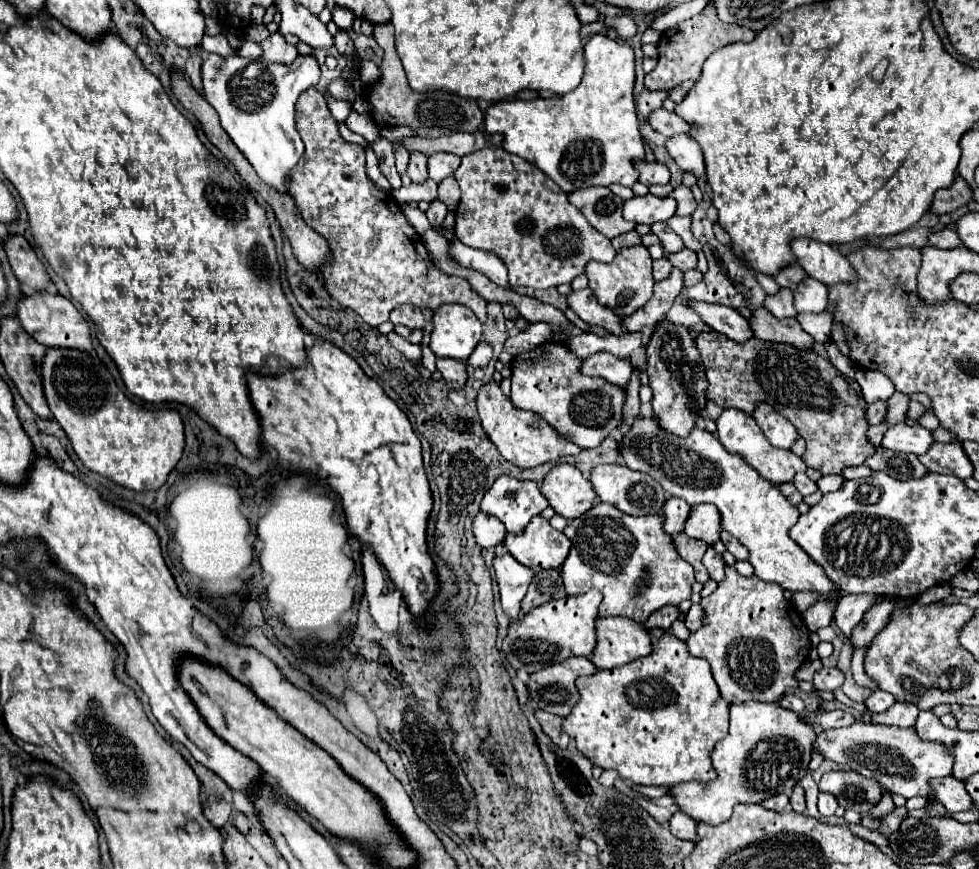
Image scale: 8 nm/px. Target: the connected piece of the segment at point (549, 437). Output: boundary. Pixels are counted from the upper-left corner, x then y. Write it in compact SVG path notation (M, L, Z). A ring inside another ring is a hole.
M491 381L491 383L487 383L479 389L479 393L477 393L477 411L479 411L481 427L483 427L485 435L491 439L491 443L497 447L497 451L509 463L513 463L521 469L537 467L541 463L547 463L547 461L553 461L553 459L565 457L565 455L579 455L579 451L581 451L575 443L567 441L561 435L557 435L553 431L553 427L549 427L541 417L533 415L531 411L515 409L511 405L511 401L501 393L499 383L495 383L495 381Z

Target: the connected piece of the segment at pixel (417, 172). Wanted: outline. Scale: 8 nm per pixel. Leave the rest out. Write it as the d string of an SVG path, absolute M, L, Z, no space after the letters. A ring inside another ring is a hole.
M419 151L409 153L409 165L407 165L407 175L413 179L413 183L423 183L427 179L427 157L419 155Z

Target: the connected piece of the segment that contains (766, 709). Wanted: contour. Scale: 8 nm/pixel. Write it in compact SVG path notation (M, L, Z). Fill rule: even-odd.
M757 701L731 705L729 713L729 733L711 753L711 763L717 773L713 783L681 783L669 789L679 811L697 823L719 825L731 817L733 807L739 803L763 803L773 795L791 791L803 779L811 761L815 731L797 713L775 703Z

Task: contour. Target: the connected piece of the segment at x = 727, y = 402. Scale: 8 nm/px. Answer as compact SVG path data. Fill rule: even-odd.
M701 331L695 339L709 381L707 401L727 409L739 409L753 415L757 403L765 403L789 419L799 435L805 439L807 449L803 461L807 467L821 471L823 475L839 475L845 467L863 465L863 461L875 453L875 447L867 441L867 421L865 421L865 401L861 401L861 389L857 383L845 379L825 357L819 357L813 351L801 351L789 343L765 343L761 339L749 339L745 343L733 343L721 333Z

